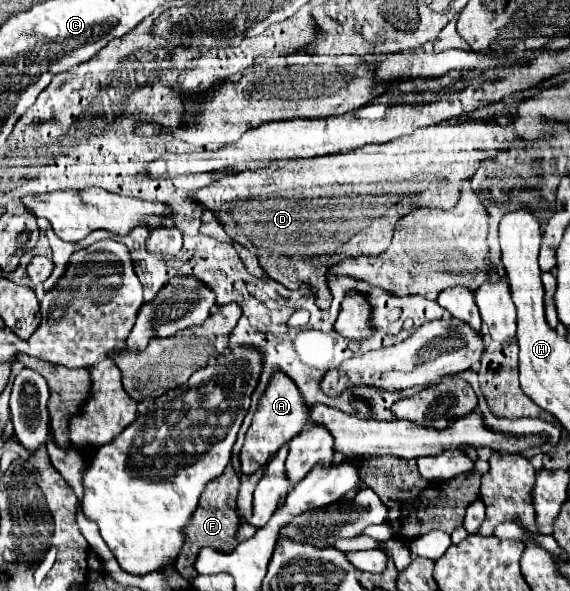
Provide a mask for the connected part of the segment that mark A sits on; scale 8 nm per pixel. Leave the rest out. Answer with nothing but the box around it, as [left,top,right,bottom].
[239,371,309,473]

